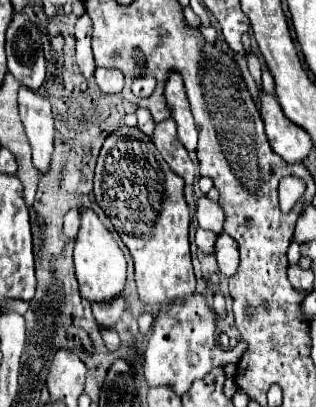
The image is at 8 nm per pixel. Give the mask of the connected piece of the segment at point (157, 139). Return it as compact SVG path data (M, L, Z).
M173 118L163 120L159 124L155 124L155 132L151 136L153 144L159 148L159 152L163 154L165 162L169 164L169 168L179 174L187 186L195 186L197 178L195 178L195 164L189 158L189 152L185 150L185 146L179 142L177 138L177 124Z

